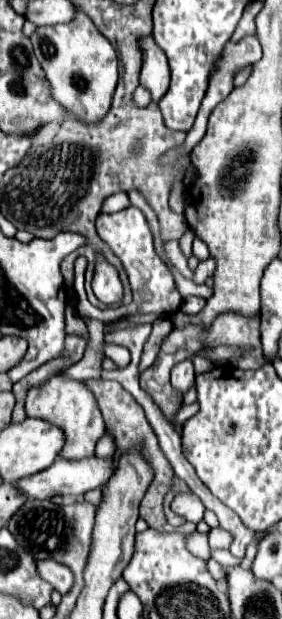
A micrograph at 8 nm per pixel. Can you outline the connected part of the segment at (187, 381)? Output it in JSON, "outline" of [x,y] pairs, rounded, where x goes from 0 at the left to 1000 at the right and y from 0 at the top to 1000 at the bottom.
{"outline":[[[652,582],[638,588],[617,591],[610,598],[610,624],[624,633],[638,637],[660,637],[681,624],[688,624],[688,591],[681,591],[681,582]]]}

